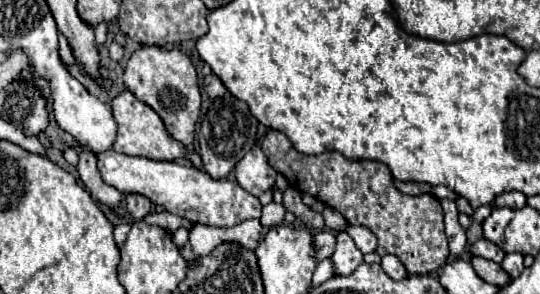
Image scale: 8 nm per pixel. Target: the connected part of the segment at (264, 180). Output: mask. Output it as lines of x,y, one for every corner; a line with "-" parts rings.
253,146
251,152
247,152
235,166
235,176
243,190
251,192
253,196
261,196
265,190
273,188
277,172
267,164
263,150

